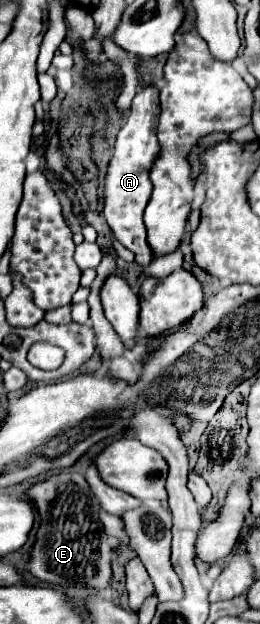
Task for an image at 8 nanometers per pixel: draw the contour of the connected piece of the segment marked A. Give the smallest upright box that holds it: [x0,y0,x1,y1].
[104,85,160,267]

